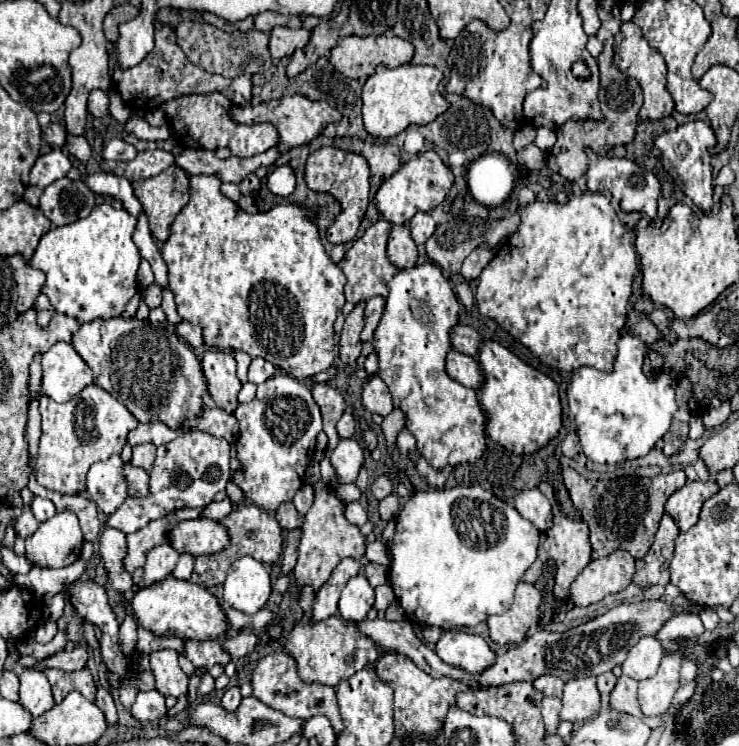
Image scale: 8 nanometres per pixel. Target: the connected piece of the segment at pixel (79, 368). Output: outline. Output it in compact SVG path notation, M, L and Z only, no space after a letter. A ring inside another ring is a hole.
M67 342L55 344L43 354L43 392L55 402L67 402L85 386L95 384L95 374Z

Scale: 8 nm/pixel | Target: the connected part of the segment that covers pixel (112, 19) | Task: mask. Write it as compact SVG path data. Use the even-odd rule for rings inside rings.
M121 4L121 6L115 6L107 16L105 16L105 22L103 22L103 28L105 28L105 36L107 40L111 42L117 42L119 38L119 24L135 18L139 14L139 10L131 4Z

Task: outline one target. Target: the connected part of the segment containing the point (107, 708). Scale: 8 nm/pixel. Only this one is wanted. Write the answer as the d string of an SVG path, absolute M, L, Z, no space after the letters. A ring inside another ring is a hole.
M97 684L97 702L95 702L95 704L105 712L107 724L109 724L109 726L115 726L115 724L117 724L115 702L113 702L113 696L109 694L109 690L107 690L107 688L103 688L101 684Z

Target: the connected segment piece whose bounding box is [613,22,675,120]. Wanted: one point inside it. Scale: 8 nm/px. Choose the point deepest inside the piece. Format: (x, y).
(633, 55)

